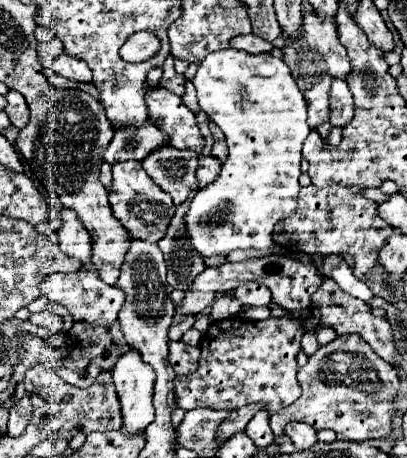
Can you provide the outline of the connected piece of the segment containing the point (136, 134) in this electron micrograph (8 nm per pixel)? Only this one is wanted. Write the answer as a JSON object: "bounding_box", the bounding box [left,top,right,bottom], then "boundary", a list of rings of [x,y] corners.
{"bounding_box":[105,118,169,164],"boundary":[[[147,118],[147,124],[133,126],[127,124],[123,128],[113,126],[115,136],[111,144],[105,150],[105,160],[109,164],[125,162],[125,160],[143,160],[147,158],[155,148],[163,148],[163,144],[169,144],[165,132],[159,132],[155,124],[151,124],[151,118]]]}

